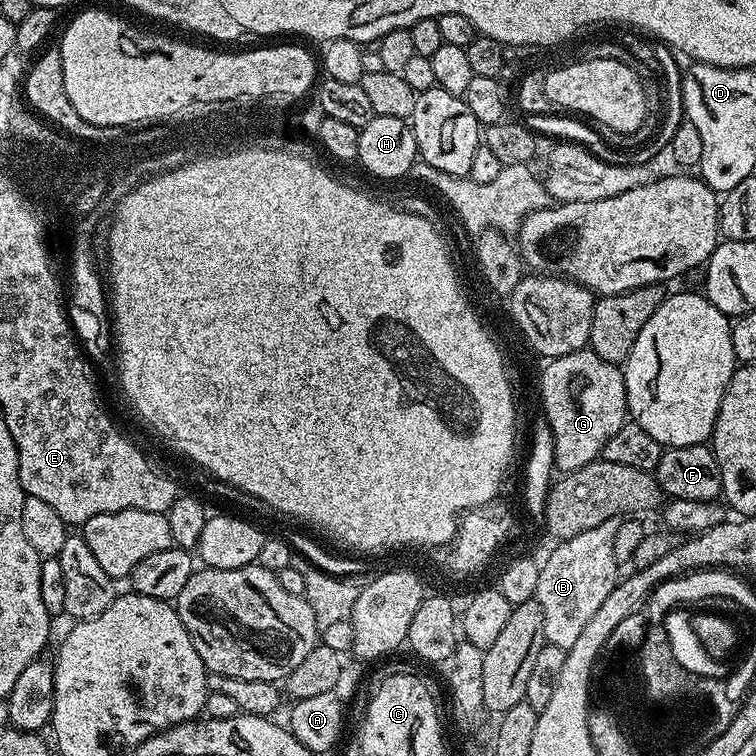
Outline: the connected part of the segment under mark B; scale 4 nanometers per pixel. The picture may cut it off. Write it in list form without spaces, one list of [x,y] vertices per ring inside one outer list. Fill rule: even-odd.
[[[620,515],[608,518],[605,522],[600,522],[598,526],[583,531],[572,539],[559,541],[555,545],[556,548],[548,552],[548,558],[543,564],[541,577],[538,578],[538,590],[534,597],[542,606],[542,614],[546,623],[544,638],[547,643],[560,646],[566,650],[570,646],[574,646],[579,635],[582,634],[583,627],[590,622],[591,615],[598,610],[599,606],[602,606],[607,595],[619,583],[620,573],[618,574],[618,567],[620,567],[620,561],[613,552],[614,534],[618,534],[618,529],[622,526],[624,519],[625,517]]]

